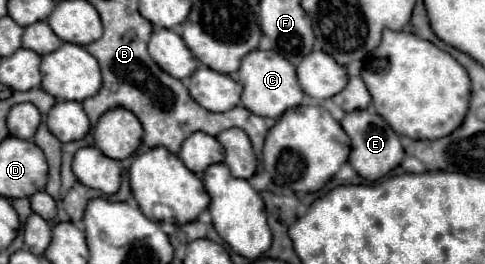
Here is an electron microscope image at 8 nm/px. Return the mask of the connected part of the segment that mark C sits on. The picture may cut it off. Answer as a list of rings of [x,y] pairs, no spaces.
[[[250,51],[238,69],[238,81],[242,83],[242,105],[250,109],[252,113],[258,113],[260,117],[272,117],[278,119],[286,109],[298,107],[302,103],[302,89],[296,79],[296,69],[290,61],[286,61],[282,55],[274,51]]]

